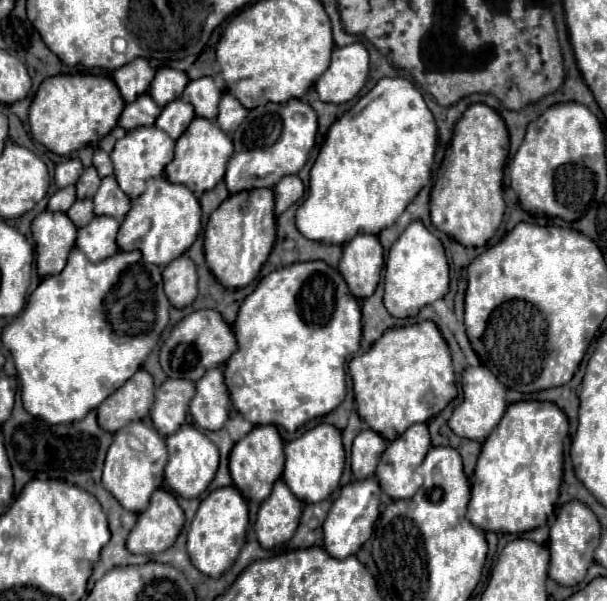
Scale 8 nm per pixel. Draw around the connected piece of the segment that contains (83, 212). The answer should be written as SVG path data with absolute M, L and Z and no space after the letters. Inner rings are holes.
M85 198L85 200L77 200L73 204L73 208L69 208L67 216L73 220L73 224L77 228L83 228L85 224L89 224L89 220L95 216L93 214L93 200L91 198Z

